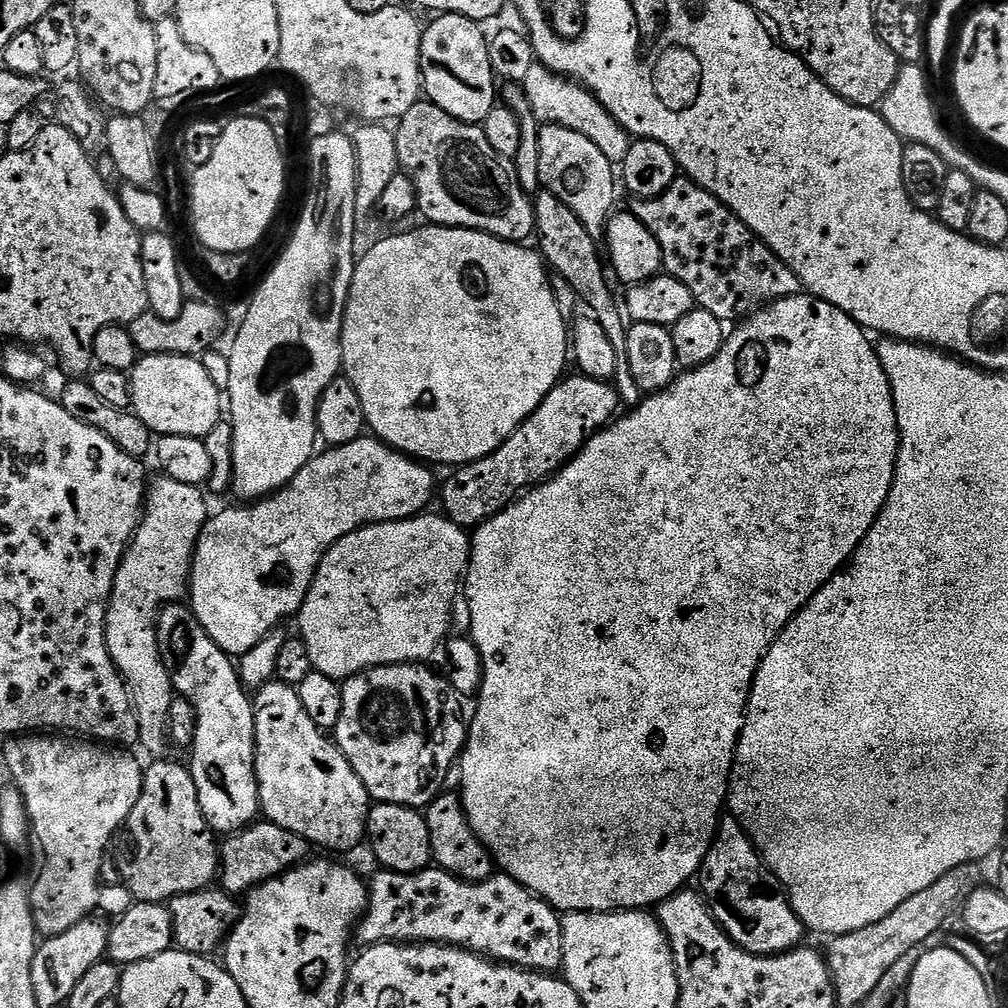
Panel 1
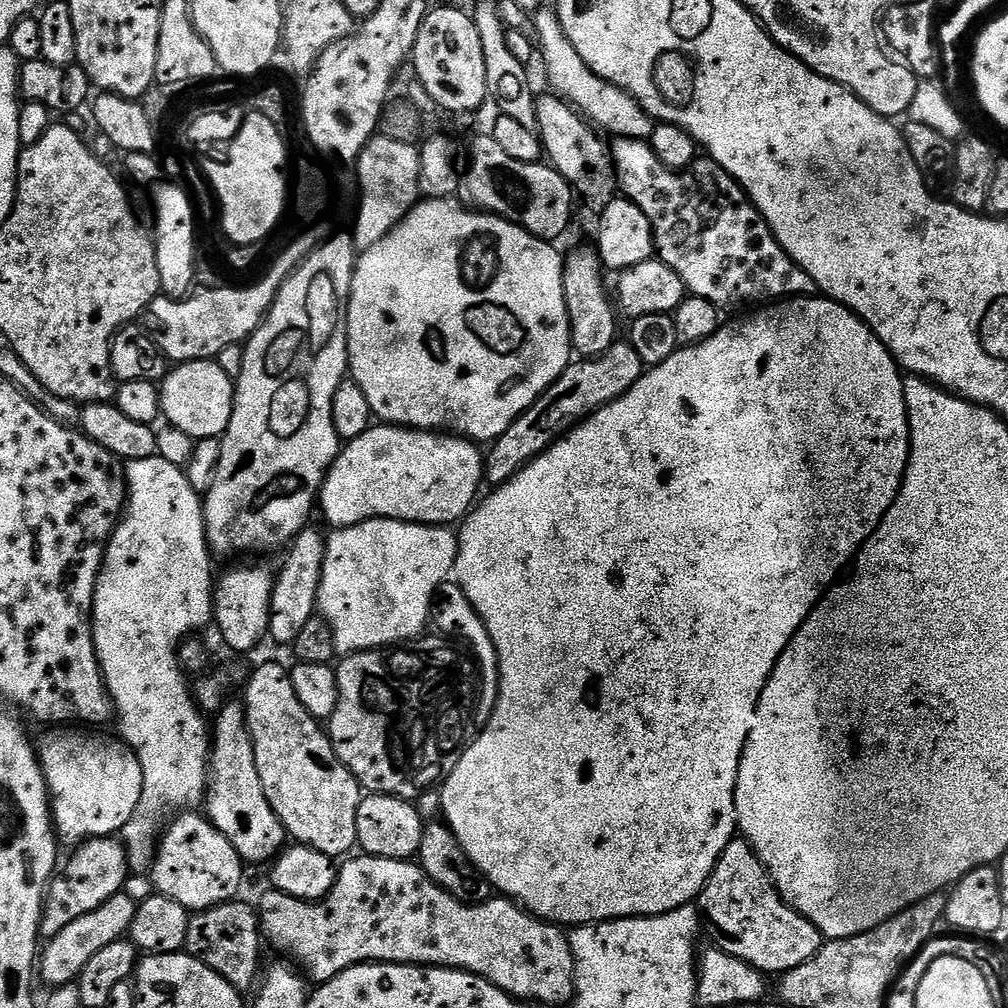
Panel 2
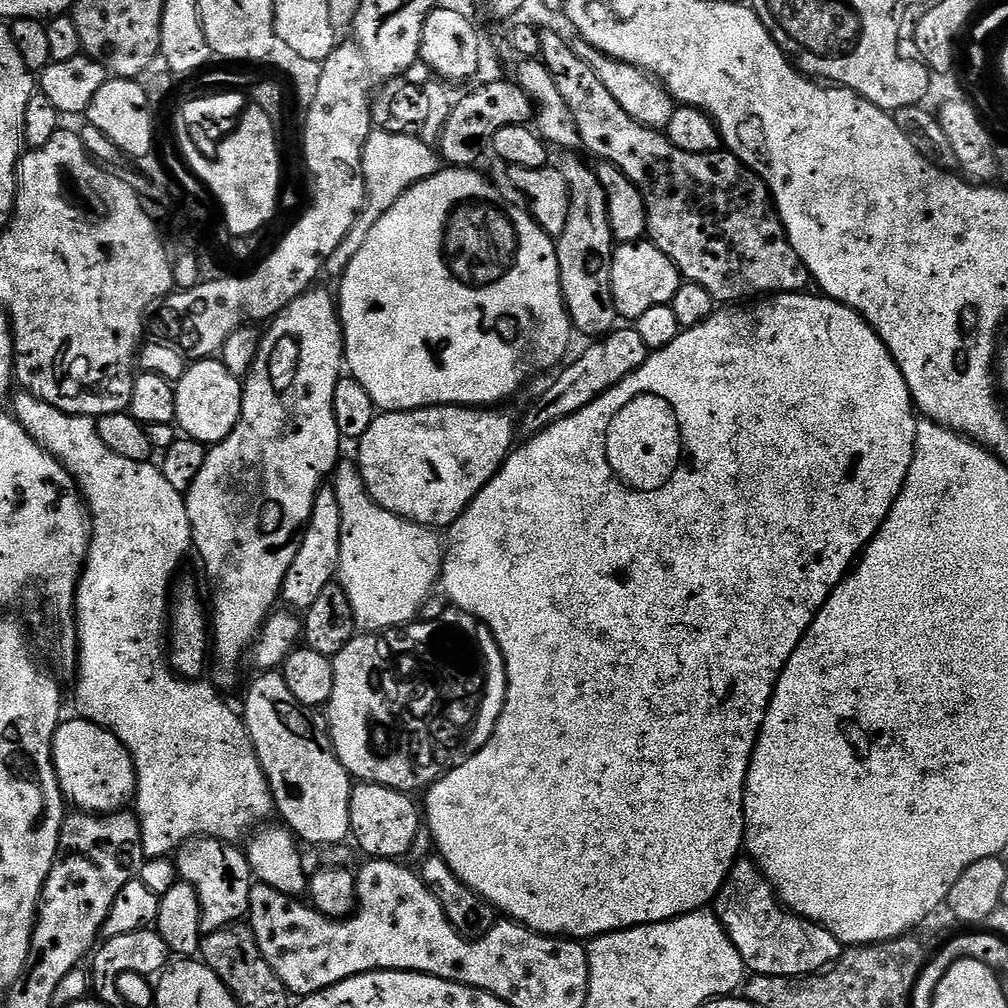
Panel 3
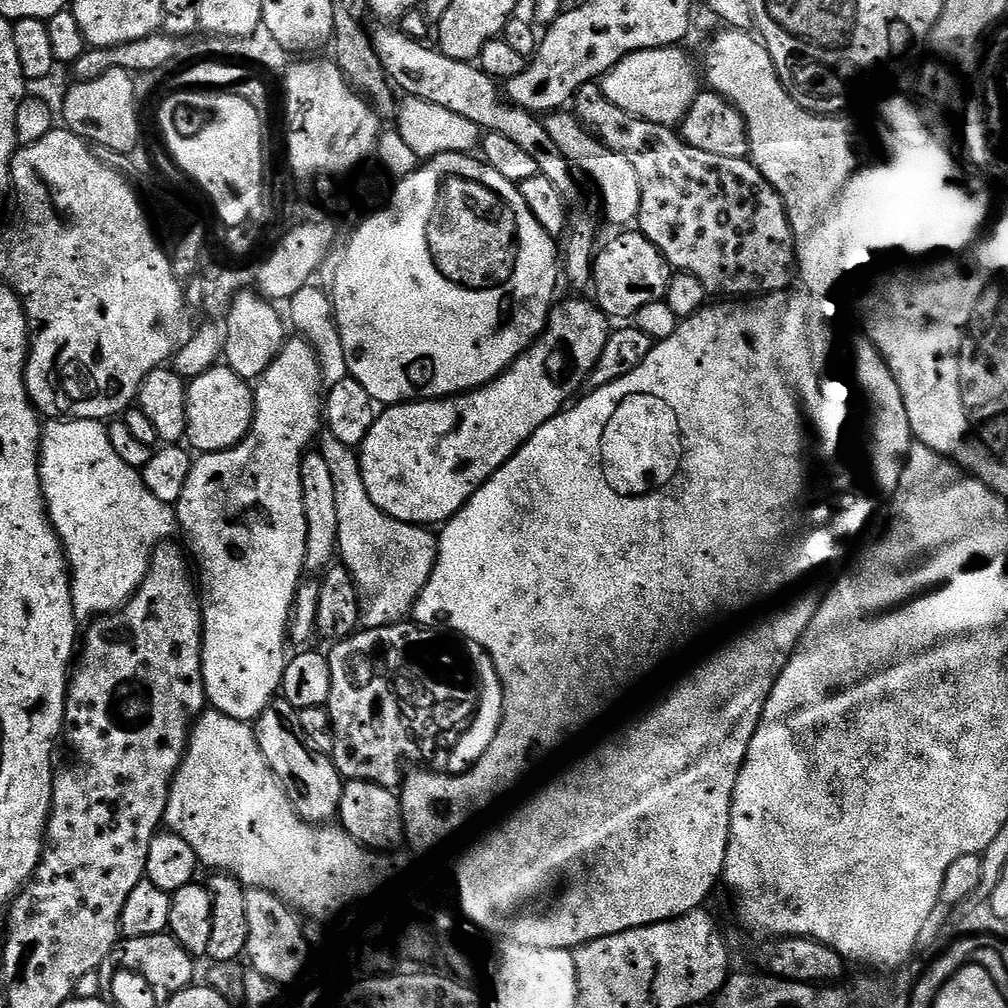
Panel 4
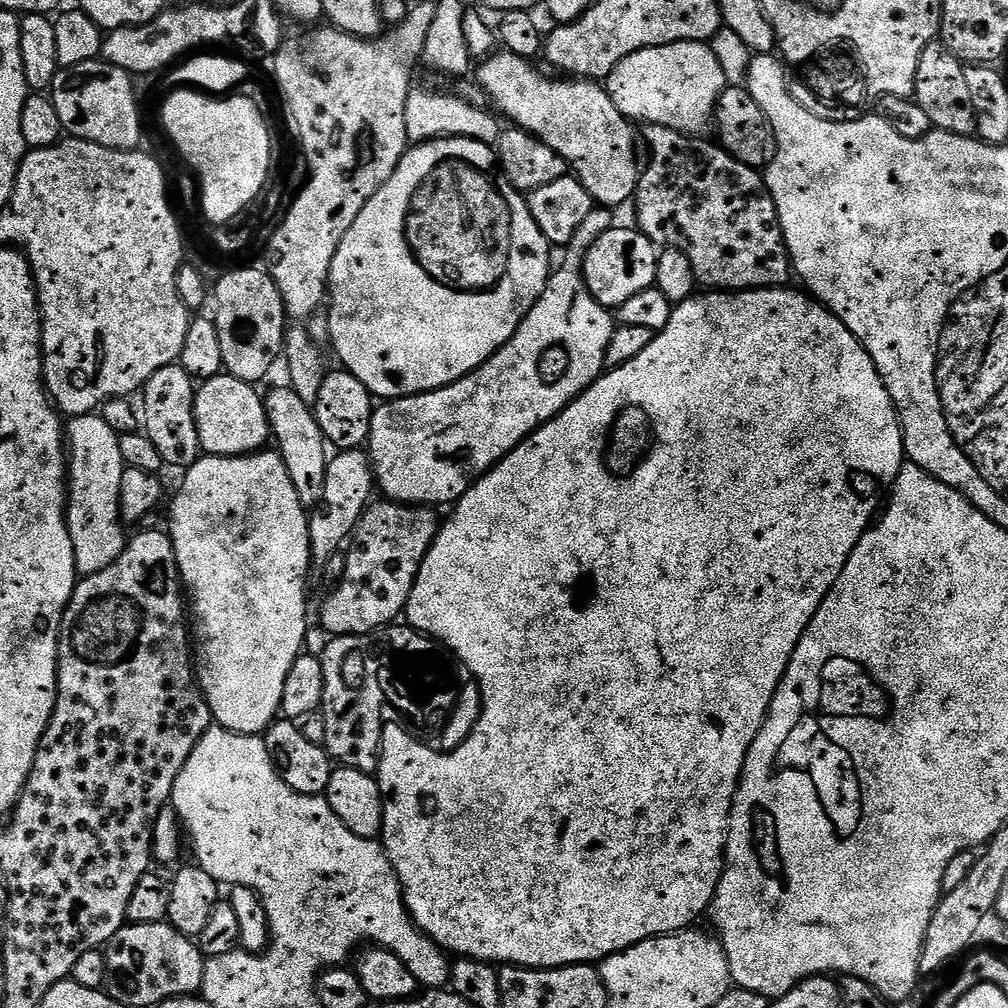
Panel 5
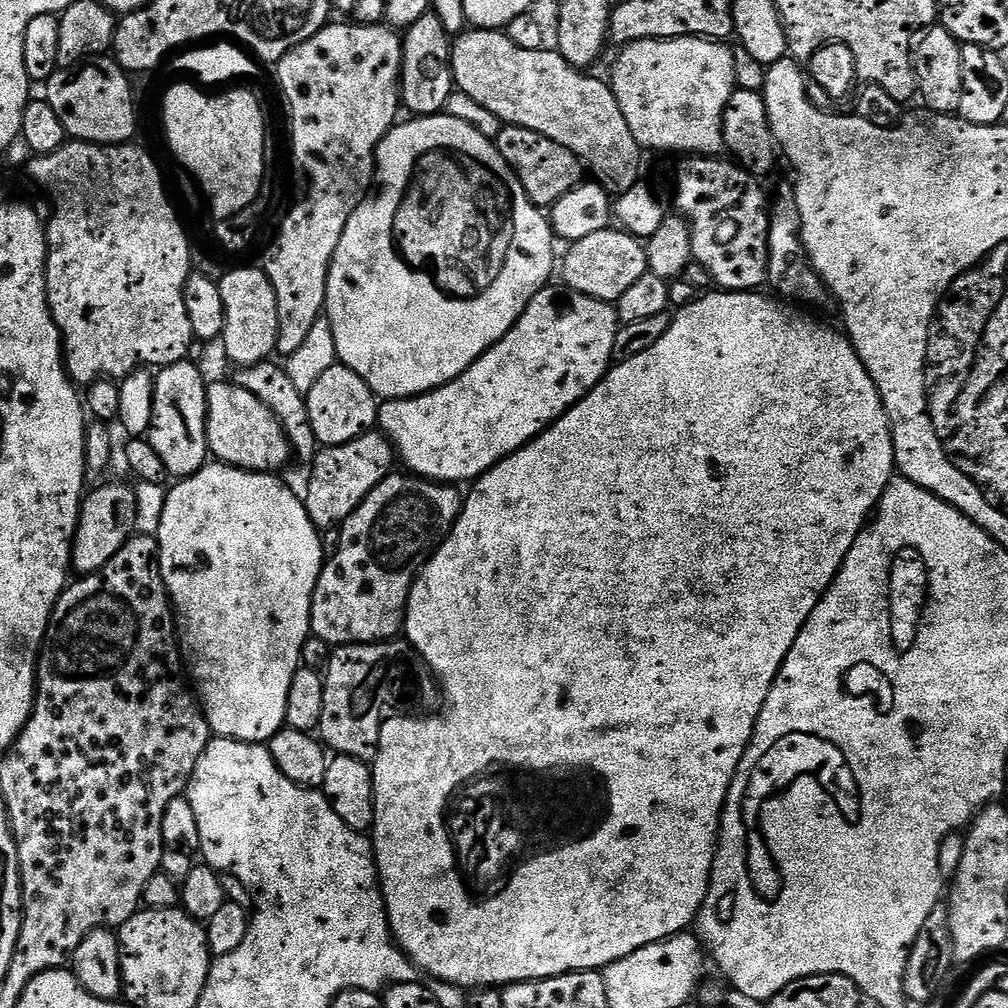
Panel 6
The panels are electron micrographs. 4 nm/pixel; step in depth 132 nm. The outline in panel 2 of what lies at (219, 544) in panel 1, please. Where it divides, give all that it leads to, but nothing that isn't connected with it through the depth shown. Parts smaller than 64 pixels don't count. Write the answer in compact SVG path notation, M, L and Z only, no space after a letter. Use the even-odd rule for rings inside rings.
M383 422L377 423L375 426L368 427L358 438L347 441L347 443L341 447L340 452L336 456L336 461L328 467L328 472L324 476L324 483L320 485L318 493L318 512L320 510L321 514L324 515L325 522L329 524L328 528L332 530L352 527L355 524L364 523L373 517L404 520L406 523L412 524L455 525L457 522L463 521L473 505L477 503L478 495L476 496L476 491L480 488L480 480L482 484L482 481L485 479L484 462L486 456L483 451L479 452L476 448L479 447L477 447L473 441L466 440L462 436L441 434L439 432L425 432L415 428L402 428L395 424L386 424ZM236 568L214 584L214 624L220 627L220 636L236 652L248 652L260 639L265 639L268 630L268 607L272 601L274 583L273 569L268 568Z

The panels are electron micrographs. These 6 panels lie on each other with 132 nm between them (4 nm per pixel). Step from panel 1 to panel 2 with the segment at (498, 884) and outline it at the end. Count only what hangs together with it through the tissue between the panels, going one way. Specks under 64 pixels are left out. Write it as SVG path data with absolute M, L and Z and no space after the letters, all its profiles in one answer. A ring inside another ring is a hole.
M363 854L353 855L339 865L333 888L323 900L312 903L290 897L284 892L268 890L268 893L261 898L260 904L258 903L258 915L263 939L265 936L278 951L293 956L297 960L295 963L302 969L303 975L317 985L322 985L327 980L333 980L335 976L342 974L355 964L418 964L421 968L460 968L464 972L473 972L475 976L486 978L486 982L490 982L506 995L525 1002L533 1000L536 1004L564 1004L567 1000L569 1003L576 994L576 963L572 957L572 947L563 927L546 920L536 919L532 913L524 911L516 901L507 898L493 898L485 900L483 904L463 904L458 902L449 892L438 887L423 872L419 863L412 860L391 860L390 858L378 858L377 856Z

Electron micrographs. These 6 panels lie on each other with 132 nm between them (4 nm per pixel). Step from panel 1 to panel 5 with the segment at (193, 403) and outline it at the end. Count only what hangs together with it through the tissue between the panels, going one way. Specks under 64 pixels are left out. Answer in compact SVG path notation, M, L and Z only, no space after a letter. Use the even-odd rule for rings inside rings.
M219 374L211 380L205 380L196 389L196 425L201 449L210 456L246 456L261 451L269 443L270 429L268 415L264 409L261 393L256 393L253 385L229 374Z

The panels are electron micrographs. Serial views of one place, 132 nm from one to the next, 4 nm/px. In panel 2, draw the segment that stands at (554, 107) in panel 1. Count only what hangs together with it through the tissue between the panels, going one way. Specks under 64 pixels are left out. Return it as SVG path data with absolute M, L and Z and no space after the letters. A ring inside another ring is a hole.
M548 6L537 9L534 12L534 28L535 24L538 56L539 59L540 56L544 59L544 72L548 75L549 86L552 87L549 89L571 105L585 121L595 125L601 133L613 132L611 135L616 138L647 141L654 127L653 117L628 92L614 86L609 80L603 80L590 70L590 66L586 66L586 62L582 62L578 50L574 50L570 38L566 38L566 34L560 29L560 19L556 17L555 11Z

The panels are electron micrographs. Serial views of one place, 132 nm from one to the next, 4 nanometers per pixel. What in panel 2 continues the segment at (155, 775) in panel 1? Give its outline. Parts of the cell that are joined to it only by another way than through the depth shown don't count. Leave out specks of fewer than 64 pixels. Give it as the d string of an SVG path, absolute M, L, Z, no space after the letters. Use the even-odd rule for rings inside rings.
M189 810L177 815L167 825L166 831L159 837L154 863L150 869L150 877L156 883L155 891L161 896L168 896L174 902L187 908L189 913L204 912L228 900L237 899L236 891L244 880L246 864L241 860L238 851L227 841L212 824L199 811Z

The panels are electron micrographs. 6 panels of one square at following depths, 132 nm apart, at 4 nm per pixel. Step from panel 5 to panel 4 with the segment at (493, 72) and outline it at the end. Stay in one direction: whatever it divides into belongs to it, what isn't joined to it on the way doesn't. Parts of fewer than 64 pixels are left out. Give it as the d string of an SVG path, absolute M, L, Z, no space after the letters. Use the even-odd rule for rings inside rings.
M557 110L551 113L543 124L571 167L596 187L605 218L612 224L620 224L616 226L631 225L636 218L636 209L640 206L640 187L631 166L597 140L571 111Z

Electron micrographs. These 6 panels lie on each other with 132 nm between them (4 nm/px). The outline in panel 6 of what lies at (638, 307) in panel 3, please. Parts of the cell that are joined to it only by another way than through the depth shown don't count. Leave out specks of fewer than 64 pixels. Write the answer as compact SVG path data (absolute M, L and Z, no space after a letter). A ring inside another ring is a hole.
M611 227L601 232L590 234L590 238L582 238L571 245L568 253L563 253L562 268L564 264L563 283L575 290L586 294L595 300L615 302L638 282L648 271L648 254L645 245L639 239L625 230L612 232Z

